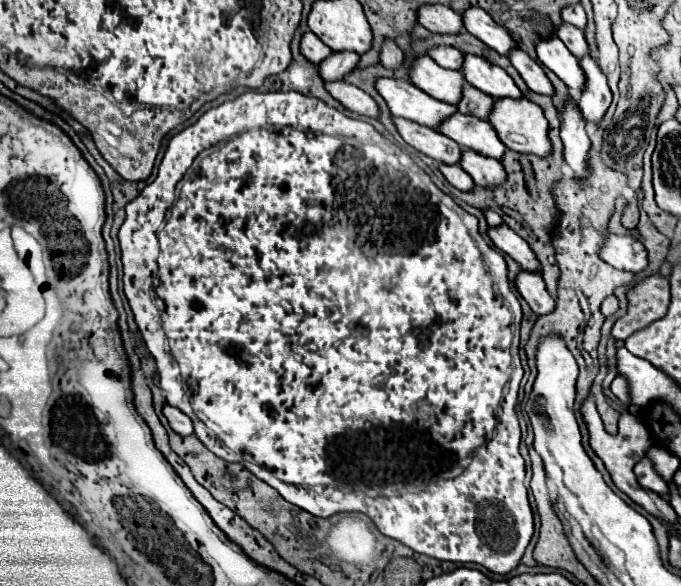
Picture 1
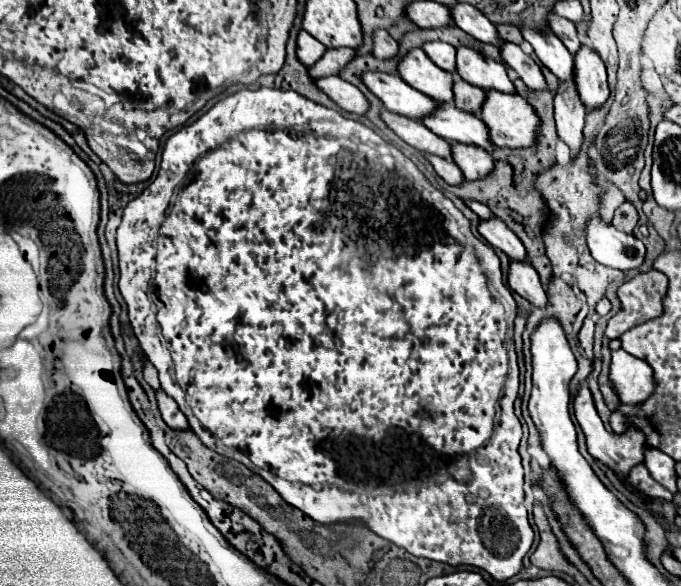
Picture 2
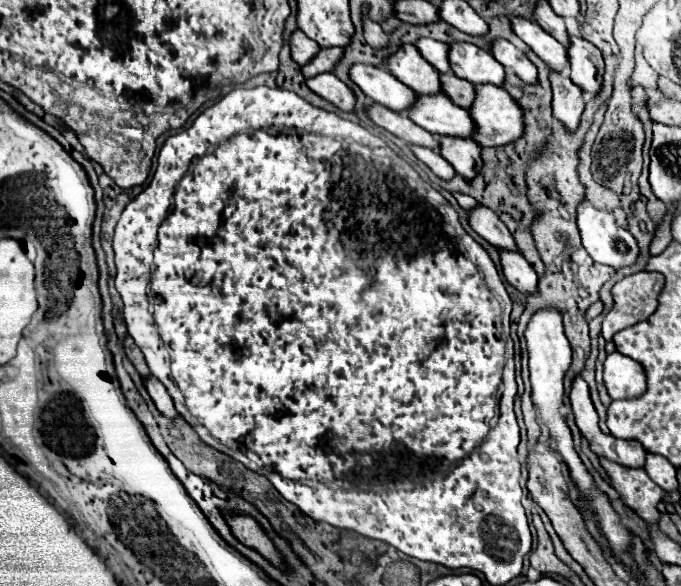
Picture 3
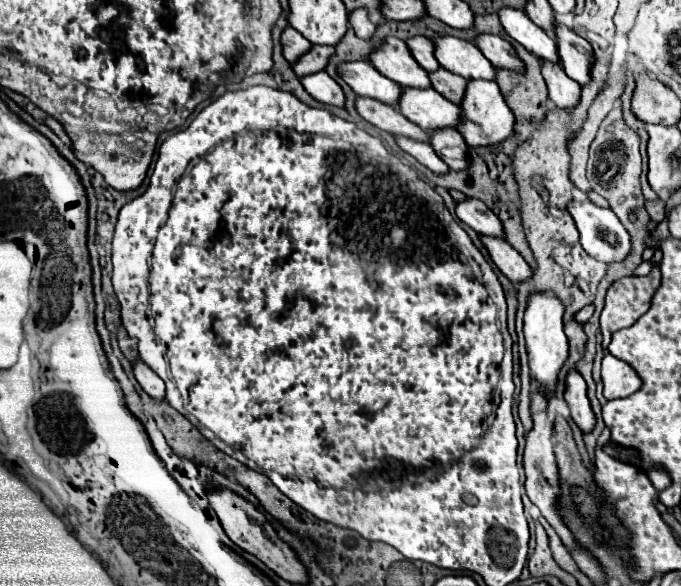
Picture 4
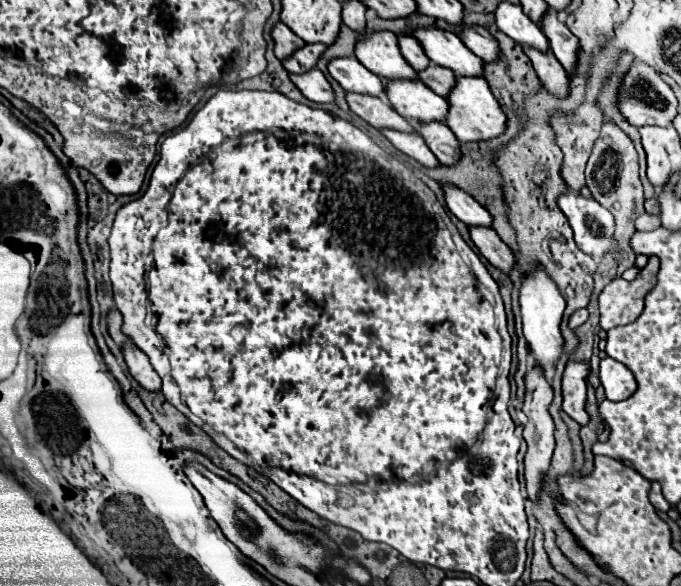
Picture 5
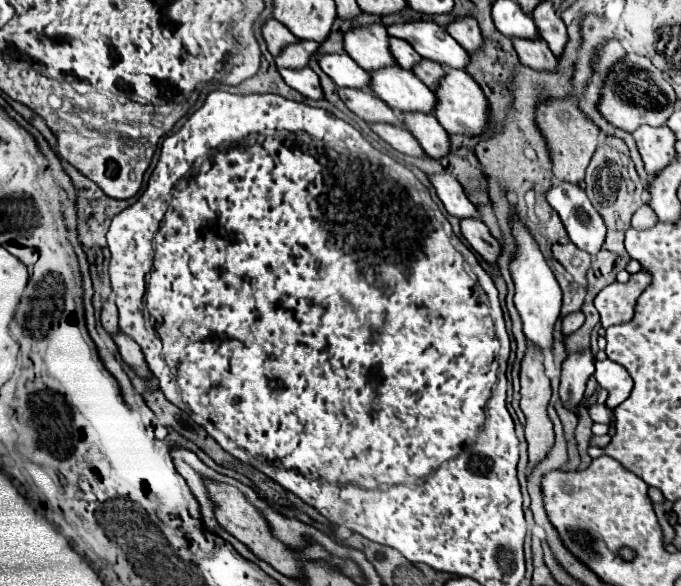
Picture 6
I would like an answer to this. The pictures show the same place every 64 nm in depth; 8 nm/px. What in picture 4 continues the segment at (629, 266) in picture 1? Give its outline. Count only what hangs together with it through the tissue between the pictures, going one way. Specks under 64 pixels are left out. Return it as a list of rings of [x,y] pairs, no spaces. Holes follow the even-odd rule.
[[[570,200],[568,202],[568,212],[574,218],[574,224],[578,228],[582,248],[592,258],[610,264],[610,262],[620,262],[628,256],[628,252],[630,252],[628,232],[624,230],[624,226],[620,224],[620,220],[616,218],[616,214],[610,208],[600,208],[596,204],[592,204],[590,200]]]

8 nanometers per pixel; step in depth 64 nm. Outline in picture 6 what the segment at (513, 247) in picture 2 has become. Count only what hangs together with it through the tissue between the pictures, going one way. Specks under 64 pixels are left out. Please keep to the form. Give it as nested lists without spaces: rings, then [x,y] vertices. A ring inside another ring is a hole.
[[[430,174],[428,180],[432,182],[438,198],[442,200],[444,208],[456,218],[478,218],[478,210],[466,198],[460,182],[450,174]]]

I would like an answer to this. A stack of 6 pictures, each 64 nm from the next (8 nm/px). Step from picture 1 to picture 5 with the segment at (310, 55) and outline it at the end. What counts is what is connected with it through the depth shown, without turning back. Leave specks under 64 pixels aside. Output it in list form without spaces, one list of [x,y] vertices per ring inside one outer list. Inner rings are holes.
[[[278,22],[274,28],[272,28],[272,40],[274,40],[274,54],[280,58],[280,60],[286,60],[294,50],[302,48],[304,42],[300,38],[296,38],[294,32],[290,32],[290,28],[282,22]]]

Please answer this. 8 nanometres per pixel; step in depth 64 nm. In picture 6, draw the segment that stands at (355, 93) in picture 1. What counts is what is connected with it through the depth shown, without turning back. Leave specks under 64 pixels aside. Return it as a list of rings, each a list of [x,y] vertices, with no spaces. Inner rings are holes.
[[[308,66],[306,68],[298,68],[298,70],[292,70],[292,68],[278,68],[282,80],[298,90],[300,94],[304,94],[306,98],[322,98],[322,88],[320,88],[320,82],[318,82],[318,76],[314,70],[310,70]]]

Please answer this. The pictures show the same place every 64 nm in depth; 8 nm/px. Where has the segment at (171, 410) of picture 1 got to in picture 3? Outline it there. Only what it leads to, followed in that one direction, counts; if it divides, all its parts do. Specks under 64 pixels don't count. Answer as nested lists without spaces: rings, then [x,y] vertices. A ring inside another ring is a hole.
[[[146,376],[146,378],[142,378],[144,380],[144,386],[146,386],[146,390],[148,390],[148,394],[150,394],[150,398],[154,400],[154,404],[156,404],[156,408],[164,414],[164,416],[168,416],[168,418],[174,418],[178,412],[176,412],[176,408],[174,408],[174,404],[172,404],[172,398],[168,396],[168,392],[166,392],[166,388],[164,388],[164,384],[156,378],[156,376]]]

